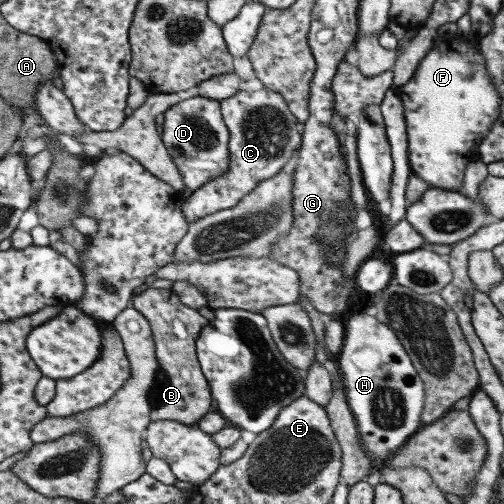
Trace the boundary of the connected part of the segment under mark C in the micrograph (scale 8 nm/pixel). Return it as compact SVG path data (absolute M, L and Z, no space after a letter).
M261 89L257 92L238 90L233 96L220 101L220 113L228 130L228 171L212 178L184 199L180 209L184 221L187 223L237 204L238 200L250 193L260 180L271 178L277 174L289 160L293 146L301 141L300 135L295 131L297 120L285 105L283 97L267 89Z

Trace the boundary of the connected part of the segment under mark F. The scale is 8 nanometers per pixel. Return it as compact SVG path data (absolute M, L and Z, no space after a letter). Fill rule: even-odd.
M457 32L439 35L433 40L430 51L419 61L411 78L395 94L403 106L406 128L407 158L413 174L423 179L429 186L449 191L457 190L462 184L467 154L473 143L488 133L499 112L499 95L489 80L480 55L478 38Z

